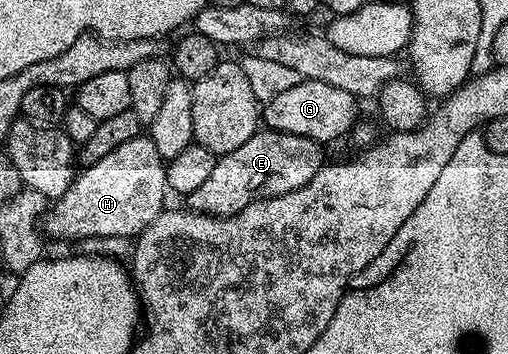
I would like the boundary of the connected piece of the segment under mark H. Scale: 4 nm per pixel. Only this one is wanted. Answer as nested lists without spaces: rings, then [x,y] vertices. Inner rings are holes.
[[[140,136],[133,140],[128,140],[125,144],[121,144],[121,148],[116,148],[114,152],[109,152],[109,156],[105,156],[102,160],[97,160],[97,164],[83,166],[82,169],[76,173],[75,181],[72,182],[71,187],[69,187],[62,196],[54,199],[54,201],[50,203],[47,213],[43,216],[41,230],[48,239],[77,238],[77,240],[84,240],[87,238],[121,237],[131,240],[138,236],[146,226],[153,224],[153,220],[165,208],[166,202],[163,201],[165,201],[166,198],[169,198],[169,191],[167,188],[167,168],[165,165],[165,159],[161,156],[161,152],[157,152],[157,144],[153,144],[151,137]]]

